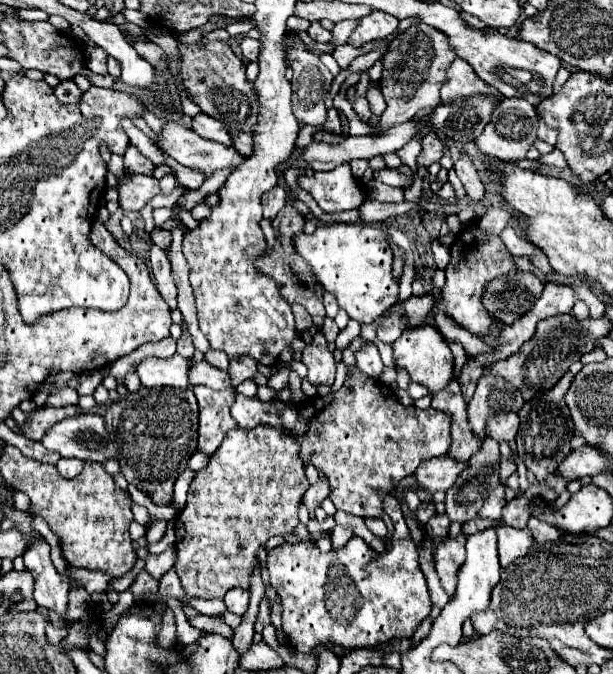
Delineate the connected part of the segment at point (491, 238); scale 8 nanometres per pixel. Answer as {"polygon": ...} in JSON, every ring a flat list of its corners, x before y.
{"polygon":[[488,208,488,212,472,222,468,230,464,230,454,246,450,248,452,258,446,268,446,286,442,290,440,302,446,306,448,314,466,330,478,336,486,336,494,324,494,318,484,310,482,306,482,292,484,286,494,280,496,276,510,274,516,270,512,262,512,254,506,250,506,246,500,240,500,232,508,226,512,220,512,214,506,212,504,208]]}

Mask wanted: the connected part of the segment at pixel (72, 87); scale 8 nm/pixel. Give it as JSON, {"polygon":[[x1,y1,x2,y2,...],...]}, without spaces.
{"polygon":[[62,80,56,88,54,88,54,94,56,98,62,102,62,104,72,104,72,102,78,102,82,92,78,90,78,86,72,82,72,80]]}

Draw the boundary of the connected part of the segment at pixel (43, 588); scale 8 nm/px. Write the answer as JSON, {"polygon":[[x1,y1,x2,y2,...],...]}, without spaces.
{"polygon":[[42,540,30,546,24,552,24,564,34,576,34,600,38,602,38,606,66,614,70,582,56,572,50,560,50,546]]}

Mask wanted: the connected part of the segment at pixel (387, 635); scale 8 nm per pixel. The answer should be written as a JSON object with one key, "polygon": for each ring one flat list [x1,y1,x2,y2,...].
{"polygon":[[392,494,382,504,394,522,394,536,392,550,374,562,370,562,370,550,362,538,352,538,340,550,326,554,314,542,280,544,268,550,270,584,282,598,282,628,296,652,308,654,322,642,356,650,394,638,412,638,430,614,432,602,420,570,418,548,404,522,400,504]]}

